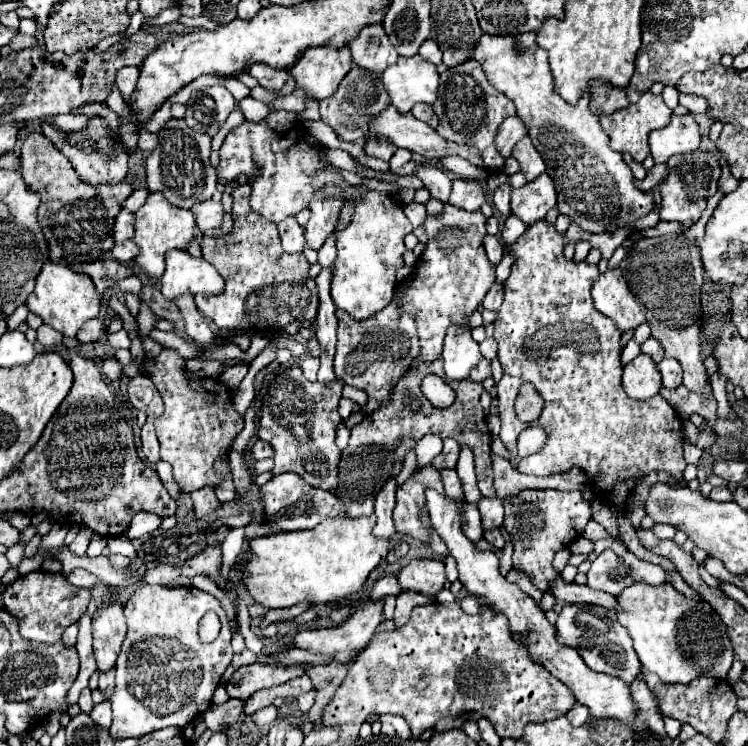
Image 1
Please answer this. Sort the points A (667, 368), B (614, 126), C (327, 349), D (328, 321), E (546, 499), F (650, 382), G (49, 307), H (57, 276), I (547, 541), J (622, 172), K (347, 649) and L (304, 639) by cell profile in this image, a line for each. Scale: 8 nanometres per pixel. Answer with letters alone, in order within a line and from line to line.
A
B
C D
E I
F
G H
J
K L

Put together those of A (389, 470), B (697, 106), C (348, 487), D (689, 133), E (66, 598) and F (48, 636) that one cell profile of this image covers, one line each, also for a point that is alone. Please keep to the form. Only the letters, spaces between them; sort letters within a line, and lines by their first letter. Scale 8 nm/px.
A C
B
D
E F

